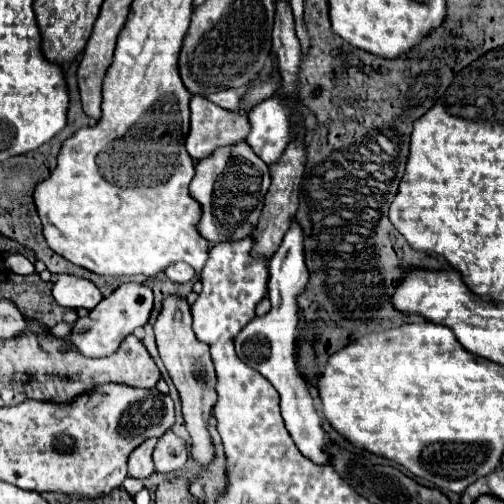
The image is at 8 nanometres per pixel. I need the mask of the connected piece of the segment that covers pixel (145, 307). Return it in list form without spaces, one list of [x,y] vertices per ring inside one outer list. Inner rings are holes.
[[[120,284],[108,298],[104,298],[88,316],[78,318],[72,328],[72,344],[88,358],[104,358],[120,348],[124,336],[132,334],[136,328],[144,326],[152,312],[152,290],[146,284]]]

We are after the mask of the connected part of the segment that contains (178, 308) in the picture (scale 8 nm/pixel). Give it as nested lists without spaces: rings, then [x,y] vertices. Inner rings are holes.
[[[180,296],[164,298],[160,316],[154,324],[154,332],[156,332],[156,344],[158,344],[160,358],[168,370],[174,386],[180,392],[182,414],[186,420],[186,428],[192,436],[192,458],[198,466],[206,466],[214,458],[214,450],[212,450],[212,442],[210,442],[210,434],[208,434],[206,426],[212,416],[210,414],[212,404],[216,402],[216,390],[214,390],[216,374],[212,372],[212,358],[208,356],[208,346],[200,344],[200,340],[196,340],[196,336],[192,332],[192,314],[190,314],[190,304],[186,302],[186,298],[180,298]]]

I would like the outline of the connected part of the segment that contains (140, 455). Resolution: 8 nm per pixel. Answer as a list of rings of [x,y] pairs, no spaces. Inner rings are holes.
[[[146,440],[136,448],[128,460],[128,474],[132,478],[148,478],[154,472],[154,462],[152,462],[152,450],[154,450],[156,440]]]

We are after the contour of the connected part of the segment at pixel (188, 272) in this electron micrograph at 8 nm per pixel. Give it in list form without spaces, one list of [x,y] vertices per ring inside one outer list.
[[[184,262],[168,264],[168,268],[164,268],[164,272],[172,282],[188,282],[188,280],[192,280],[196,276],[194,268],[190,264],[184,264]]]

